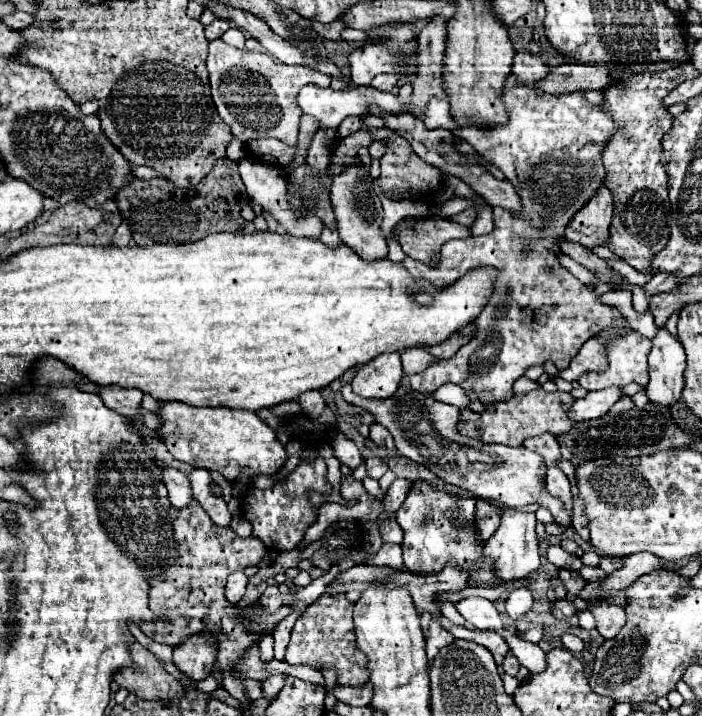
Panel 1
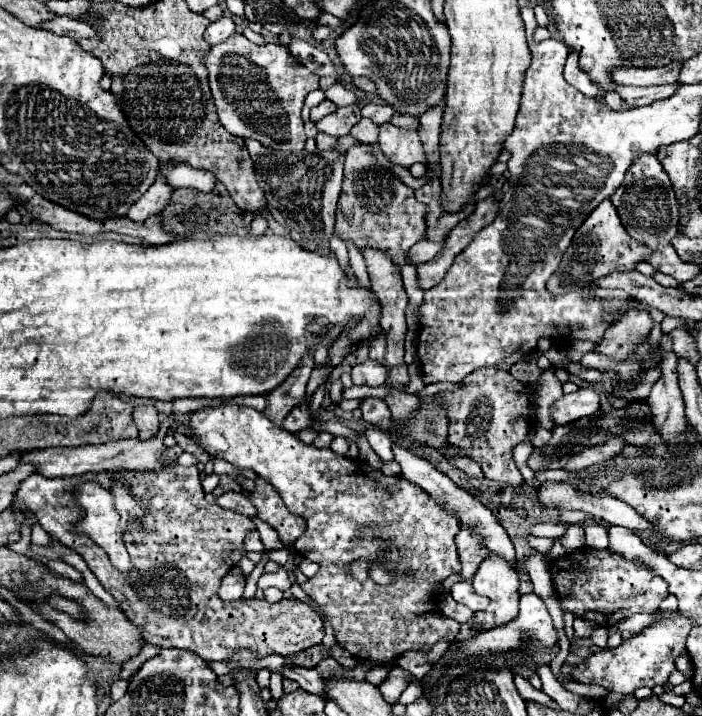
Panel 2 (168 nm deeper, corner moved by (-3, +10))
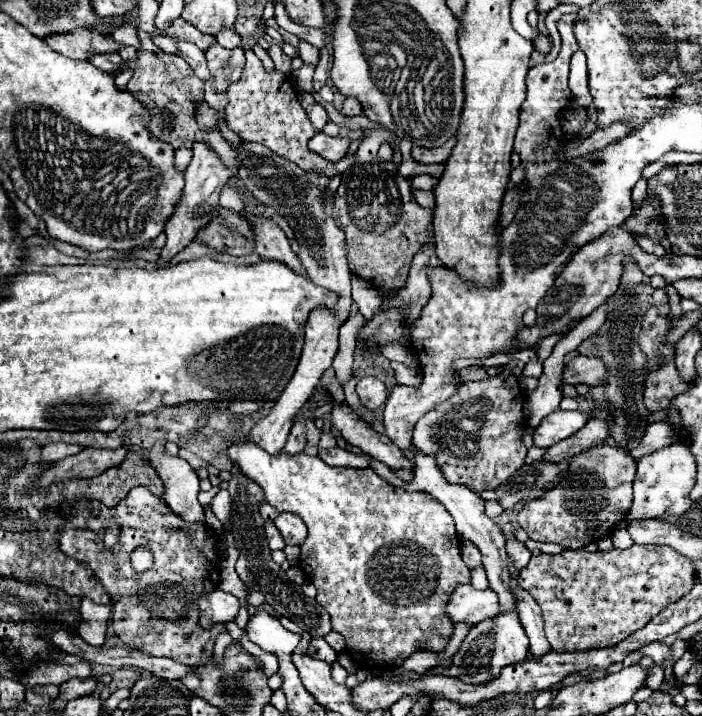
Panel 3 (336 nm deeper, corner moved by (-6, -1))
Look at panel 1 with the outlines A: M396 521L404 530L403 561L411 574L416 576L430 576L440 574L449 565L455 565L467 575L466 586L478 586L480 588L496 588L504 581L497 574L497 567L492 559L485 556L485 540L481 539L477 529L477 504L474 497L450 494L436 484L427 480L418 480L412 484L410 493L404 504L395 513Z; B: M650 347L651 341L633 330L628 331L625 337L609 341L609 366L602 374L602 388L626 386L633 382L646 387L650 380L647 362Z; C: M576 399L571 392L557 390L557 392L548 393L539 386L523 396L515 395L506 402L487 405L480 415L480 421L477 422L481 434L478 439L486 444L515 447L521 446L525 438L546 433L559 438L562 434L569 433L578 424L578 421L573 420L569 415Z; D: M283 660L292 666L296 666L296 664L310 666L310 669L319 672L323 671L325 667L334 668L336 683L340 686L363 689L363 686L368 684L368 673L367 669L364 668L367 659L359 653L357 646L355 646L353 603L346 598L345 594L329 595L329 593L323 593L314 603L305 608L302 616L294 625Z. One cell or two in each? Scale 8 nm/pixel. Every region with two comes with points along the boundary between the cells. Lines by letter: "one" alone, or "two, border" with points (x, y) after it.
A: one
B: one
C: one
D: one

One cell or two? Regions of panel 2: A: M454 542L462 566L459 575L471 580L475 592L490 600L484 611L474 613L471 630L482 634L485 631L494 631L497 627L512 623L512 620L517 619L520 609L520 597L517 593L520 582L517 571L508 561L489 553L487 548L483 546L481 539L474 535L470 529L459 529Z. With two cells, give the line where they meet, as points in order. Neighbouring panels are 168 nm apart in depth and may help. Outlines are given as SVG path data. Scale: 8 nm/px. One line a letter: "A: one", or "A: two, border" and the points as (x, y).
A: two, border (489, 553), (472, 576), (472, 579)

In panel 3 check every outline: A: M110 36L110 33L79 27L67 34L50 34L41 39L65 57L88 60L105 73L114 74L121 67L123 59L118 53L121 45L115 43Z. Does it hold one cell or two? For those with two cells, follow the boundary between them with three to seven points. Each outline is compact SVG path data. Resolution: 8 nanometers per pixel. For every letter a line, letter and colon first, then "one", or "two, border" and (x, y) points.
A: two, border (117, 52), (96, 53), (86, 59)

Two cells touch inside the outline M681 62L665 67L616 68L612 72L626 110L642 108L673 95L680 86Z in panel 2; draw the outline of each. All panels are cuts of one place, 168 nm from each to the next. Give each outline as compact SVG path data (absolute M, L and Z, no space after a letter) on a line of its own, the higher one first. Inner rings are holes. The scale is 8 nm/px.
M673 62L665 67L616 68L612 77L617 85L648 87L680 83L681 62Z
M680 83L648 87L619 85L619 96L621 100L623 100L623 104L625 104L625 108L627 108L626 110L631 110L642 108L648 104L653 104L653 102L659 102L659 100L669 98L669 96L676 92L679 86Z

